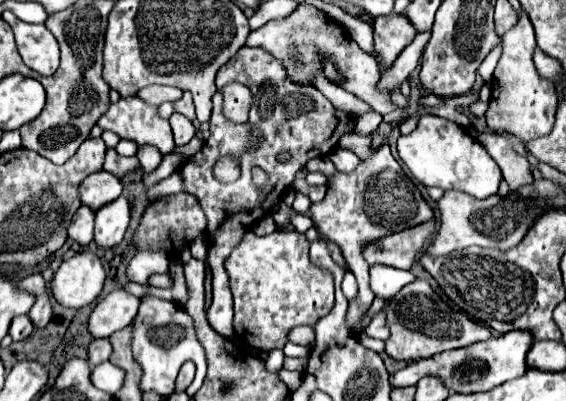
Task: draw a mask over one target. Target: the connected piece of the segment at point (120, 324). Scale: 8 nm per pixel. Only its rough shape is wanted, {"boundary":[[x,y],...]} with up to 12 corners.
{"boundary":[[115,290],[93,308],[87,330],[109,338],[133,322],[139,298]]}

